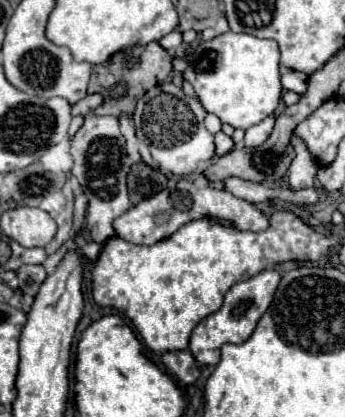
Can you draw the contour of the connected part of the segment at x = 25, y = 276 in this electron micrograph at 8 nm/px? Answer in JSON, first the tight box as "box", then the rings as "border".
{"box":[17,265,47,295],"border":[[[21,265],[17,269],[17,279],[19,279],[19,291],[25,295],[37,295],[41,283],[45,281],[47,273],[41,265]]]}

